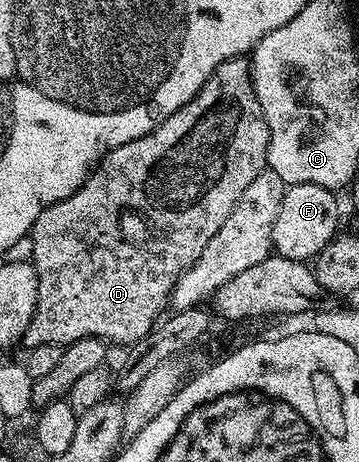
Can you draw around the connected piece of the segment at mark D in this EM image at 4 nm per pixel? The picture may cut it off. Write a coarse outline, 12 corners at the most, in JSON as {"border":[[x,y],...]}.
{"border":[[242,56],[28,235],[26,348],[126,348],[267,169]]}

